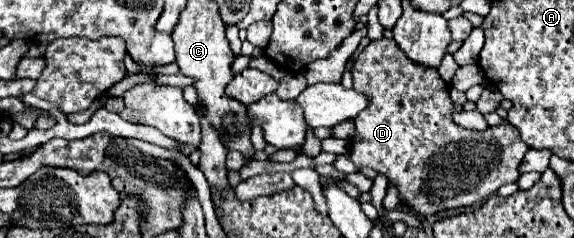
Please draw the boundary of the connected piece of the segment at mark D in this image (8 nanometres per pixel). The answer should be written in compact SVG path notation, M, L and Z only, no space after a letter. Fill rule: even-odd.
M383 38L379 42L371 42L353 62L351 76L353 88L357 92L365 92L371 100L371 106L365 108L365 112L361 112L361 116L355 120L357 136L351 140L349 158L357 168L369 166L379 174L385 174L389 182L397 184L401 202L407 202L413 212L431 216L441 210L467 208L493 196L503 184L517 182L519 164L529 150L517 128L507 120L499 126L489 126L485 132L457 128L451 120L453 102L449 98L447 84L431 68L417 68L417 64L409 64L393 40Z

